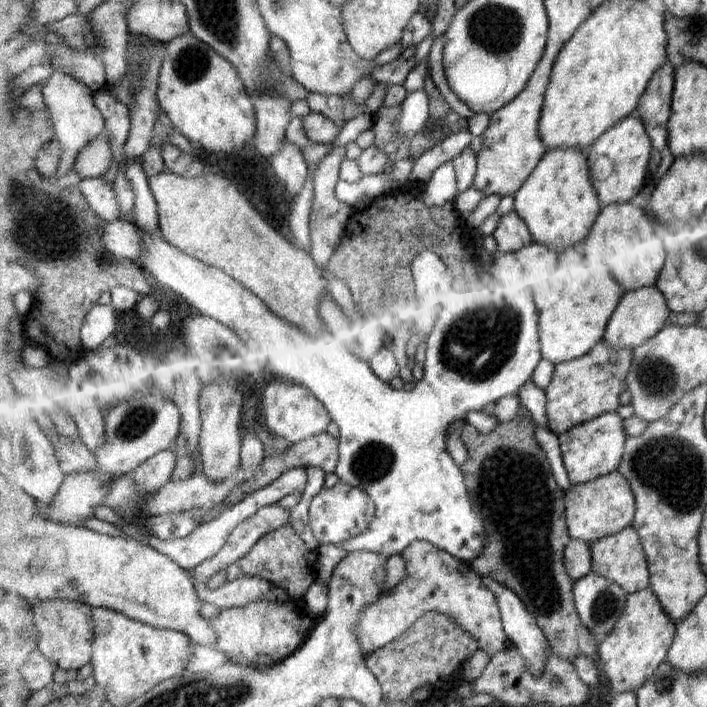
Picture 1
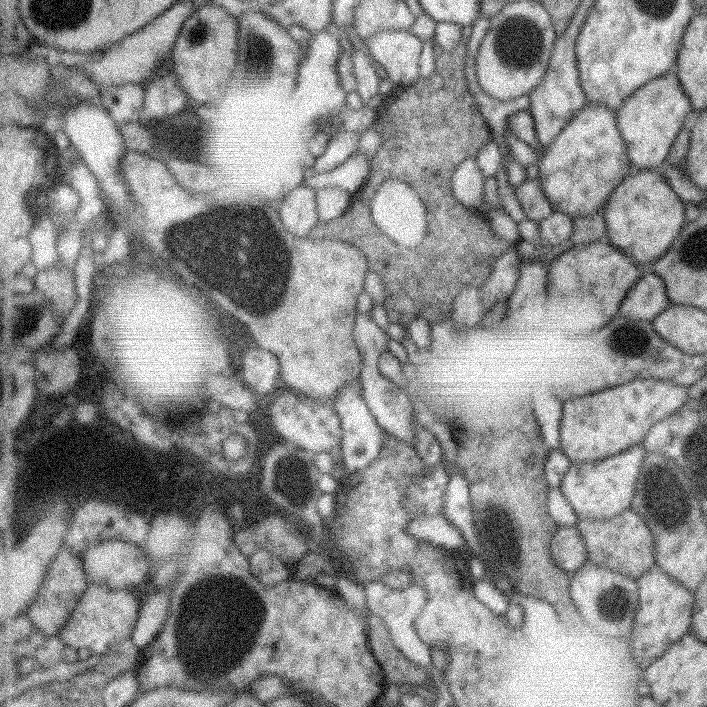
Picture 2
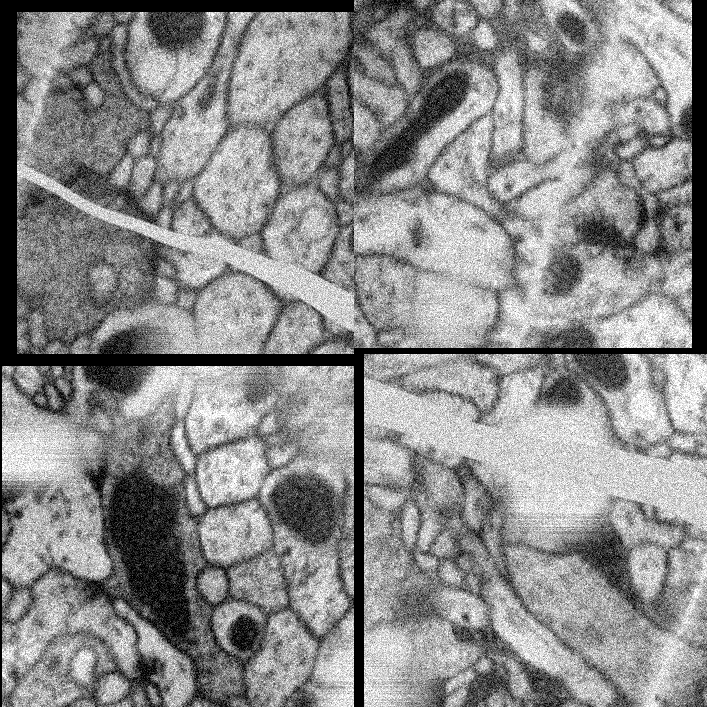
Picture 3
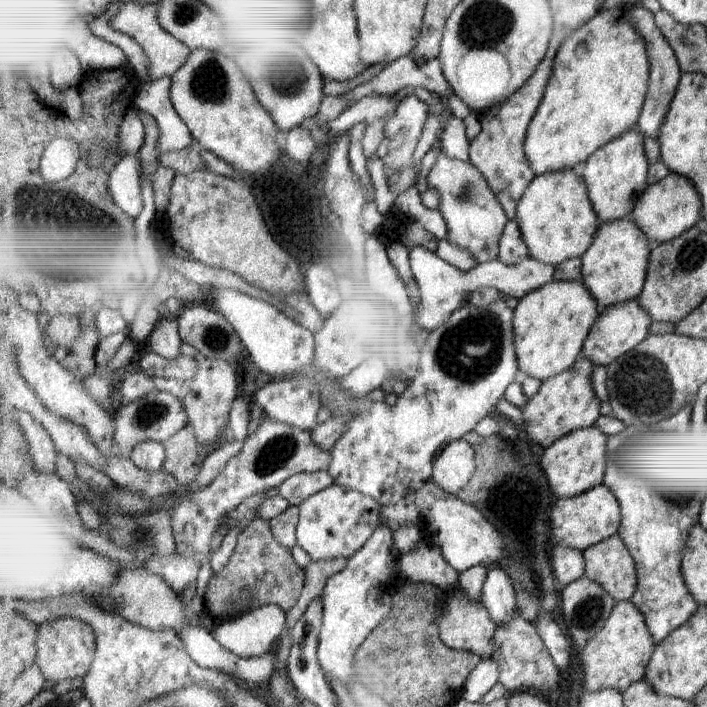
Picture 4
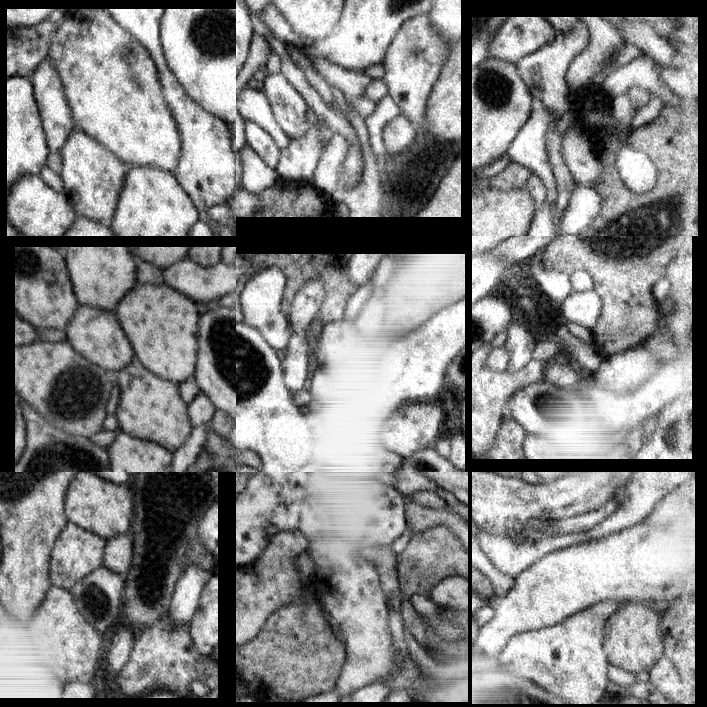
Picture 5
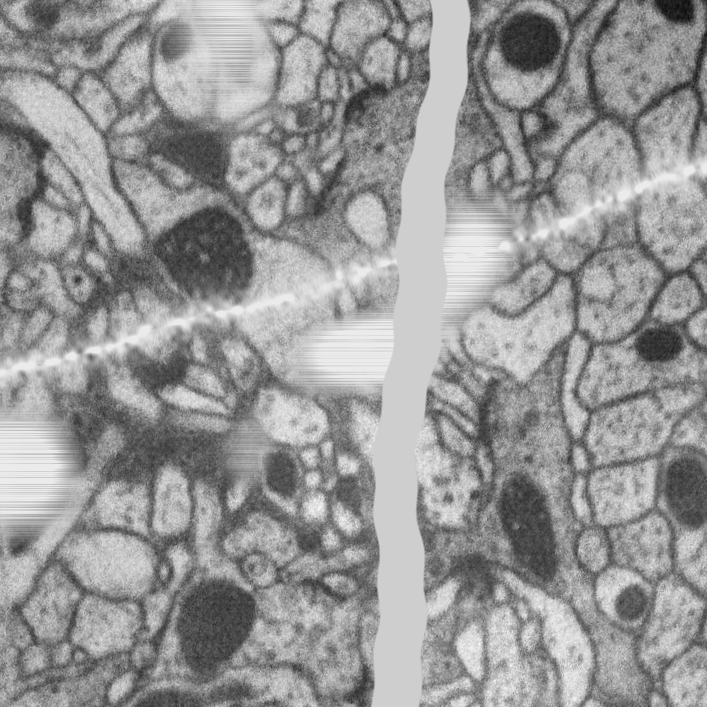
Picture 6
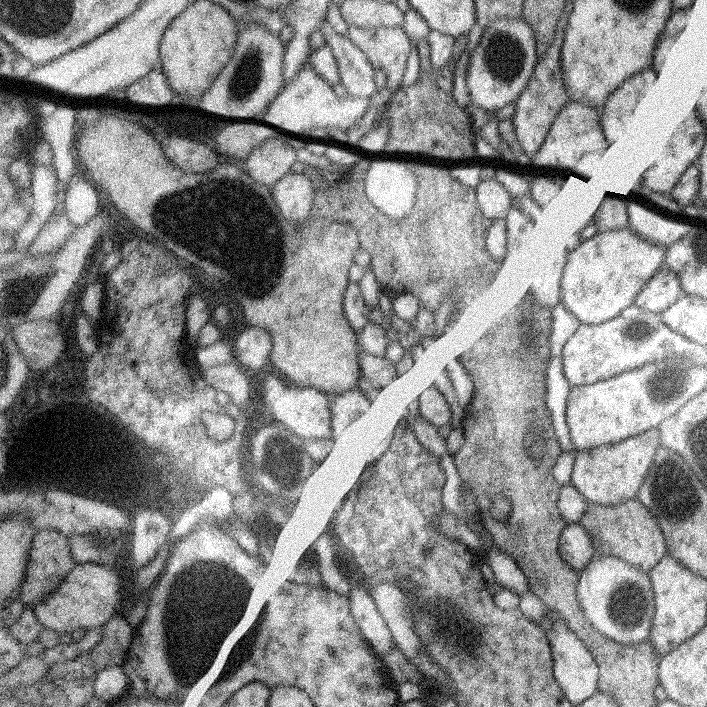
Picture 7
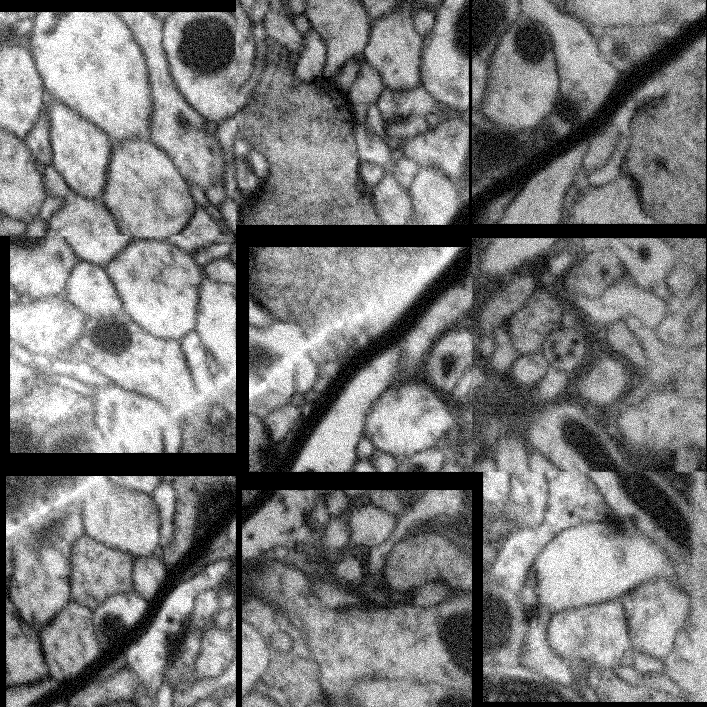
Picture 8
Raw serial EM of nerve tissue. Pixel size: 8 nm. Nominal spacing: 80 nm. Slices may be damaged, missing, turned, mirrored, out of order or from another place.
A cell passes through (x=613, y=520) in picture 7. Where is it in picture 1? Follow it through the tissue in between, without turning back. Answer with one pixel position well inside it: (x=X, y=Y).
(x=621, y=557)

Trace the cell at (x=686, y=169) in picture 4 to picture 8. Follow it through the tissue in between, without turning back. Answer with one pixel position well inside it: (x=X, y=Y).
(x=14, y=95)

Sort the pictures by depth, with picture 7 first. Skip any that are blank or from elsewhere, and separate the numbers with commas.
7, 2, 6, 8, 3, 1, 5, 4

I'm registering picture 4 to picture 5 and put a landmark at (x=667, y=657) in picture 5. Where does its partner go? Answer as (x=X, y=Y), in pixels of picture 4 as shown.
(x=26, y=660)

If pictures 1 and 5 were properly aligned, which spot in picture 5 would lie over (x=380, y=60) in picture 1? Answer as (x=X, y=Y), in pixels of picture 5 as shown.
(x=308, y=39)

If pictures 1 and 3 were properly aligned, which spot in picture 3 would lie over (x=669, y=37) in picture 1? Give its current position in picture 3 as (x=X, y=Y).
(x=346, y=25)

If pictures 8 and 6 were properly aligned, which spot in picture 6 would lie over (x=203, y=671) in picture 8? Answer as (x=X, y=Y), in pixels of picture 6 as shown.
(x=513, y=674)

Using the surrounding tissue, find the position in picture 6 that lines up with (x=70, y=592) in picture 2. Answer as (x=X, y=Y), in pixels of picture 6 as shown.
(x=68, y=590)

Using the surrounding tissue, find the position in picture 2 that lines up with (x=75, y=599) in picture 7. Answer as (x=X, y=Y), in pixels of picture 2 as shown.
(x=87, y=613)

